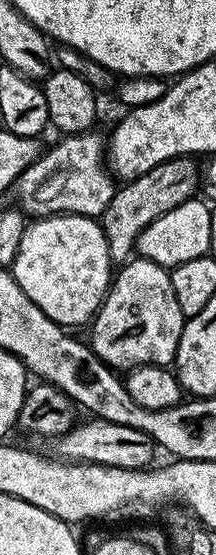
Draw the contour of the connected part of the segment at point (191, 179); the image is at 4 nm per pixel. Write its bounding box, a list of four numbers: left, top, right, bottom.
[99,158,199,262]

